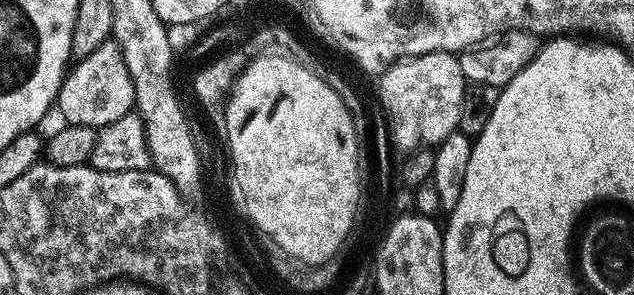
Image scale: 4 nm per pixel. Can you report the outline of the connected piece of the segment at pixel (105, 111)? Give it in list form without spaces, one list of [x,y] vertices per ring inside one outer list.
[[[115,42],[98,46],[94,54],[75,61],[60,84],[58,109],[68,124],[99,130],[110,122],[118,122],[118,118],[133,111],[135,103],[134,82],[130,78],[130,70],[126,70],[124,55]]]

